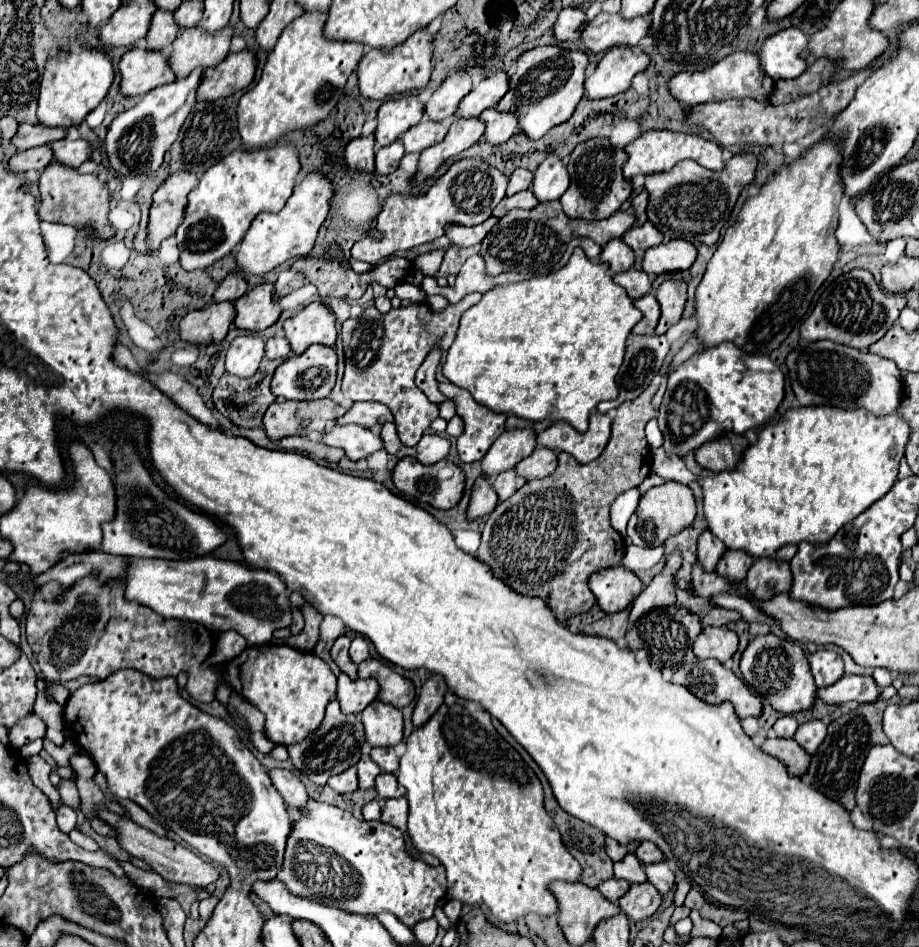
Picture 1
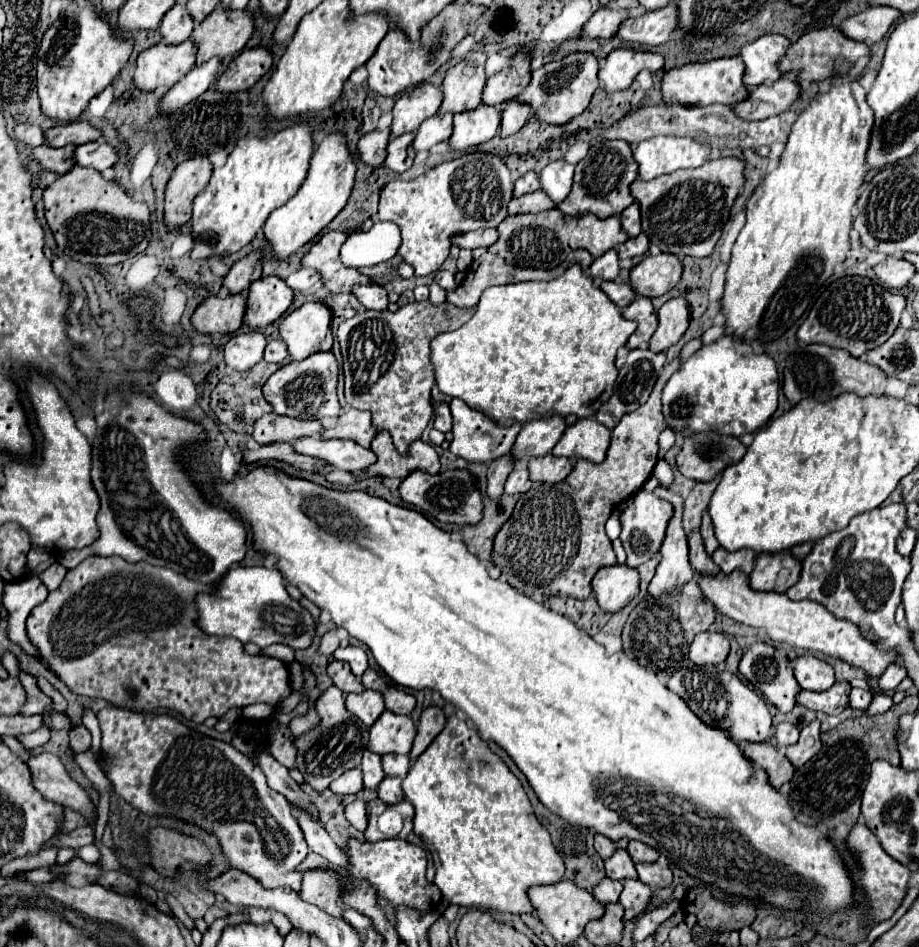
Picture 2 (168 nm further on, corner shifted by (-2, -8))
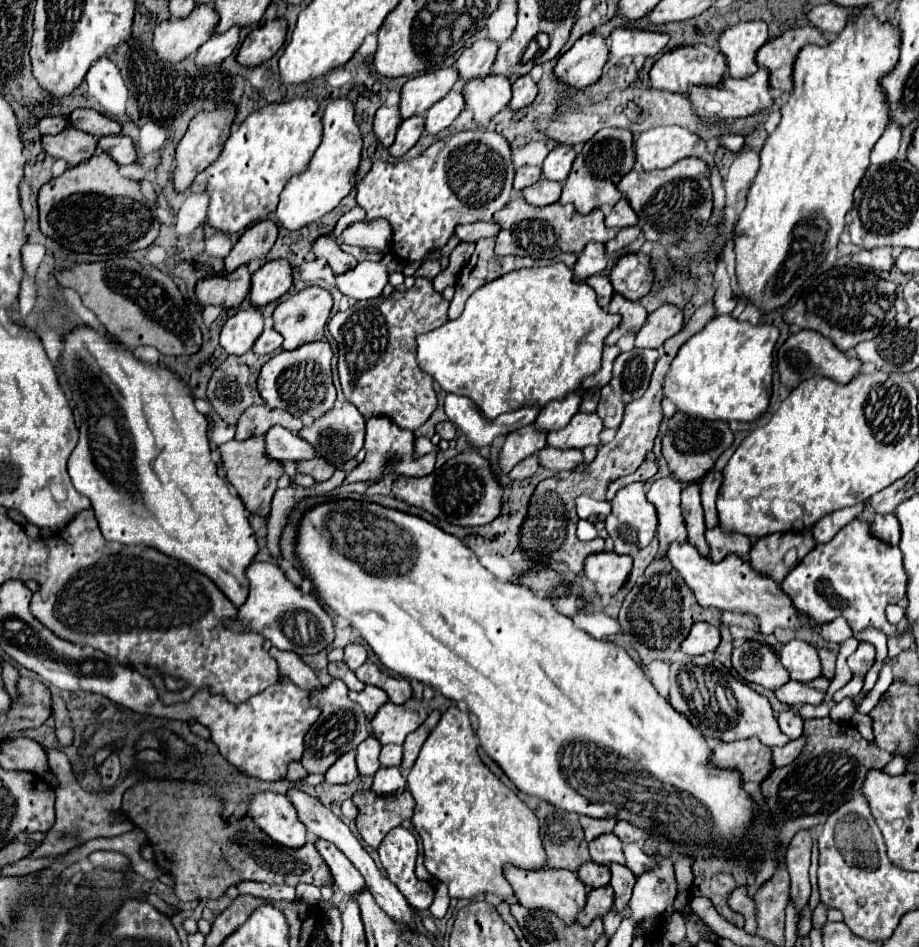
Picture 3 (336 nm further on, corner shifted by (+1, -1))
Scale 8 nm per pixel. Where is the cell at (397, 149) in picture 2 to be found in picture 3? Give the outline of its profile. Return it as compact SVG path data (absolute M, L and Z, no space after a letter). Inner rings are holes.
M414 115L410 119L404 119L398 127L398 133L396 133L396 141L390 145L390 155L392 157L402 157L408 149L412 149L418 141L418 137L422 135L424 131L424 117L422 115Z

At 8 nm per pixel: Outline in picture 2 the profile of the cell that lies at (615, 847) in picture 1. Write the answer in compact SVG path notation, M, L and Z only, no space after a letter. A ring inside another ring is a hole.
M595 834L595 848L597 848L597 854L601 856L601 858L609 858L617 848L627 848L627 842L629 840L617 840L617 842L613 842L613 840L609 840L607 836L603 836L603 834Z

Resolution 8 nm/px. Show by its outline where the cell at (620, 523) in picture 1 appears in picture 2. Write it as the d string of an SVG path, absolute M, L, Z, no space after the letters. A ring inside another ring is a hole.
M613 512L613 514L611 514L611 518L609 518L607 524L605 524L605 532L607 532L609 540L619 538L619 512Z

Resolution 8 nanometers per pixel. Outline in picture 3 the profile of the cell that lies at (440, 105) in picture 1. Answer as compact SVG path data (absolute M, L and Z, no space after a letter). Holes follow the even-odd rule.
M478 39L474 45L464 49L464 53L456 61L456 69L462 83L472 79L484 79L490 75L492 63L496 59L498 47L488 39Z

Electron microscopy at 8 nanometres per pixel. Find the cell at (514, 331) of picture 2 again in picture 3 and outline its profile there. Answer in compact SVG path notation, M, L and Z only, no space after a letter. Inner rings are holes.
M564 263L518 269L474 291L456 321L418 335L418 365L432 375L446 393L470 397L488 419L496 419L502 413L530 405L546 405L580 391L582 381L600 371L604 337L616 329L620 321L622 317L598 305L596 291L590 285L572 281L572 271Z

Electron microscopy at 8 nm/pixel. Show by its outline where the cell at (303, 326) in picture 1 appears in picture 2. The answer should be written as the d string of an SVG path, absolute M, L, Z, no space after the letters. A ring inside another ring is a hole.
M305 302L281 320L279 334L293 360L303 360L319 350L331 350L331 310L323 302Z

